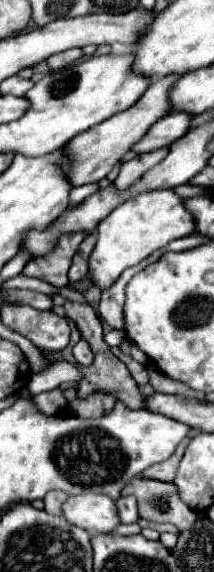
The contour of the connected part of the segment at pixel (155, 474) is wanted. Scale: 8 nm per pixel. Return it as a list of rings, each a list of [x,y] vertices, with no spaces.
[[[184,439],[180,443],[180,447],[174,451],[174,455],[170,459],[166,459],[164,463],[158,463],[158,465],[152,465],[148,467],[148,471],[142,473],[142,477],[150,477],[150,479],[158,479],[158,481],[174,481],[176,477],[176,469],[178,469],[178,463],[184,455],[184,449],[188,447],[188,441],[190,439]]]

